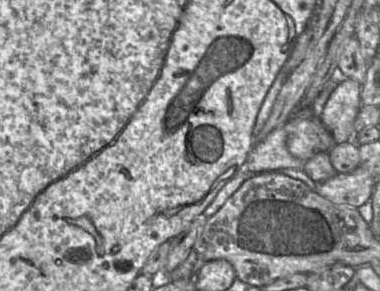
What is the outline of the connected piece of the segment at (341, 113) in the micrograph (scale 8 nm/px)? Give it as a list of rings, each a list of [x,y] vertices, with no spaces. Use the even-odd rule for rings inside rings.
[[[345,78],[334,88],[322,107],[319,118],[331,134],[334,144],[353,140],[354,121],[362,106],[361,89],[360,83]]]

